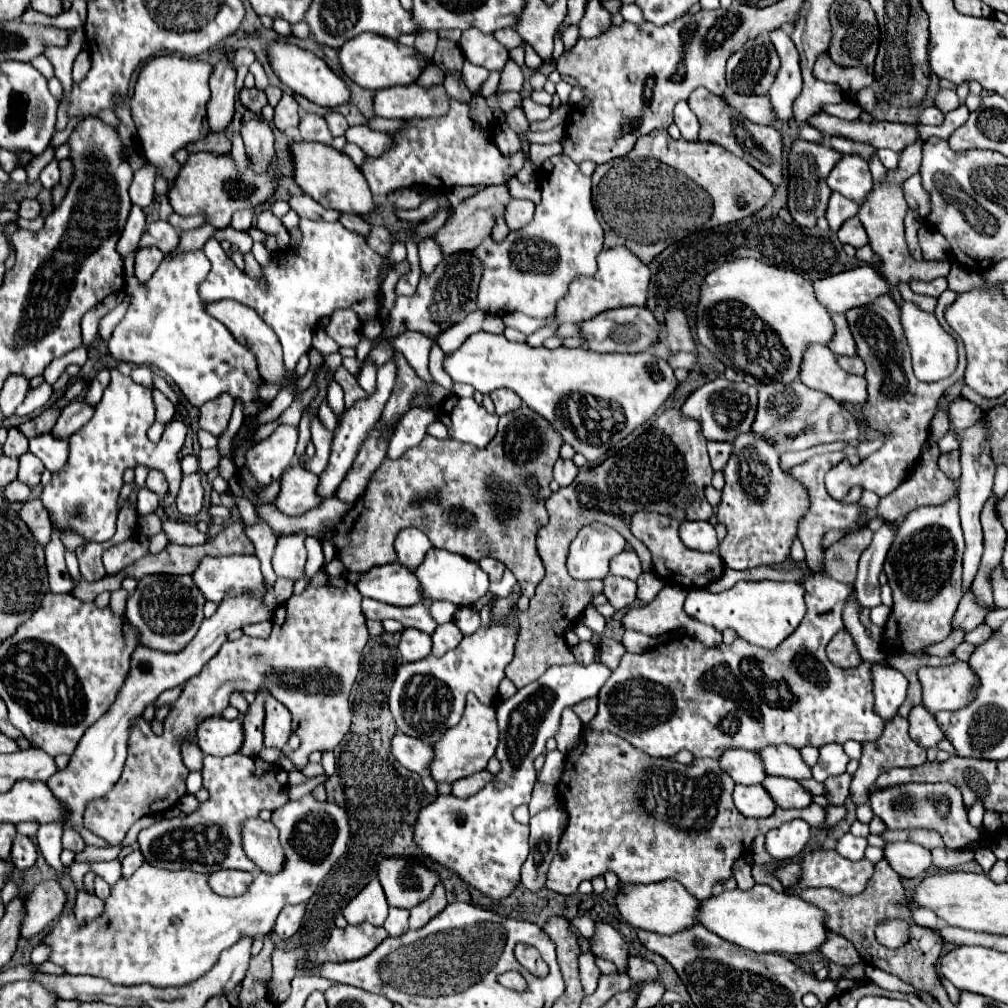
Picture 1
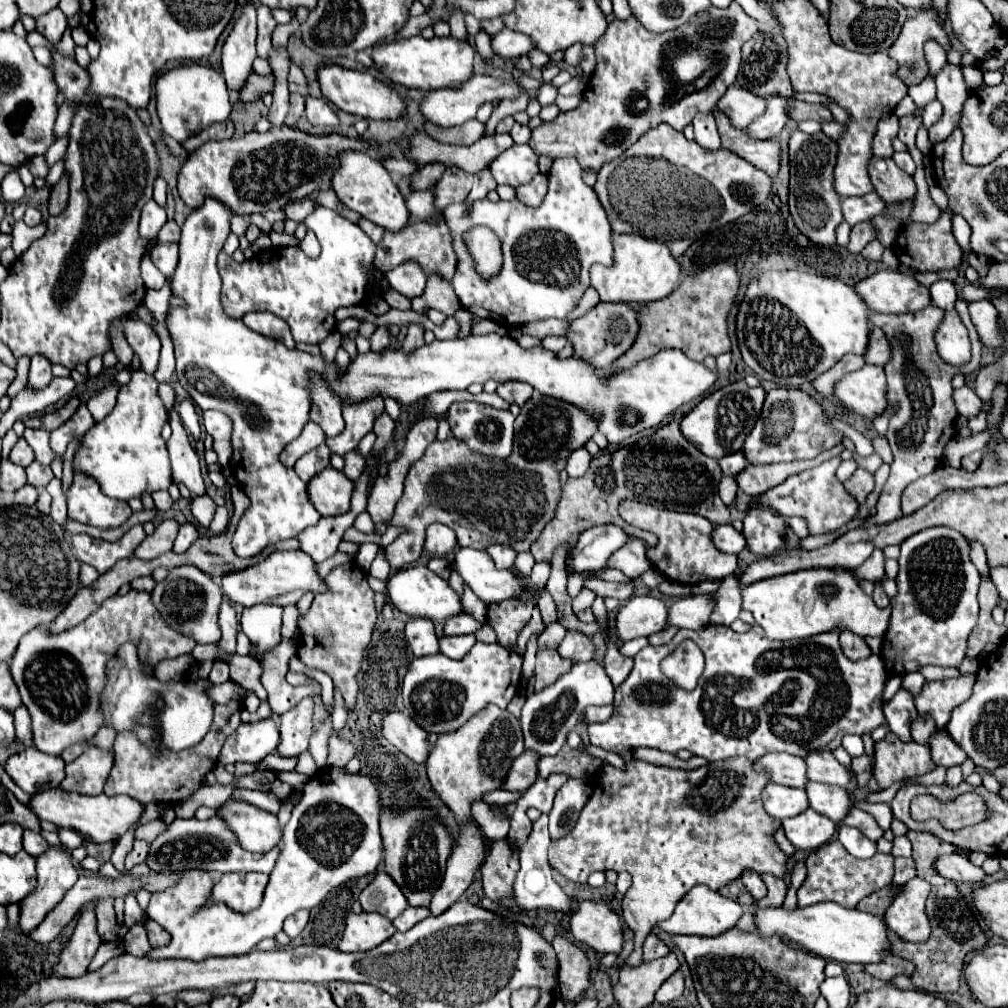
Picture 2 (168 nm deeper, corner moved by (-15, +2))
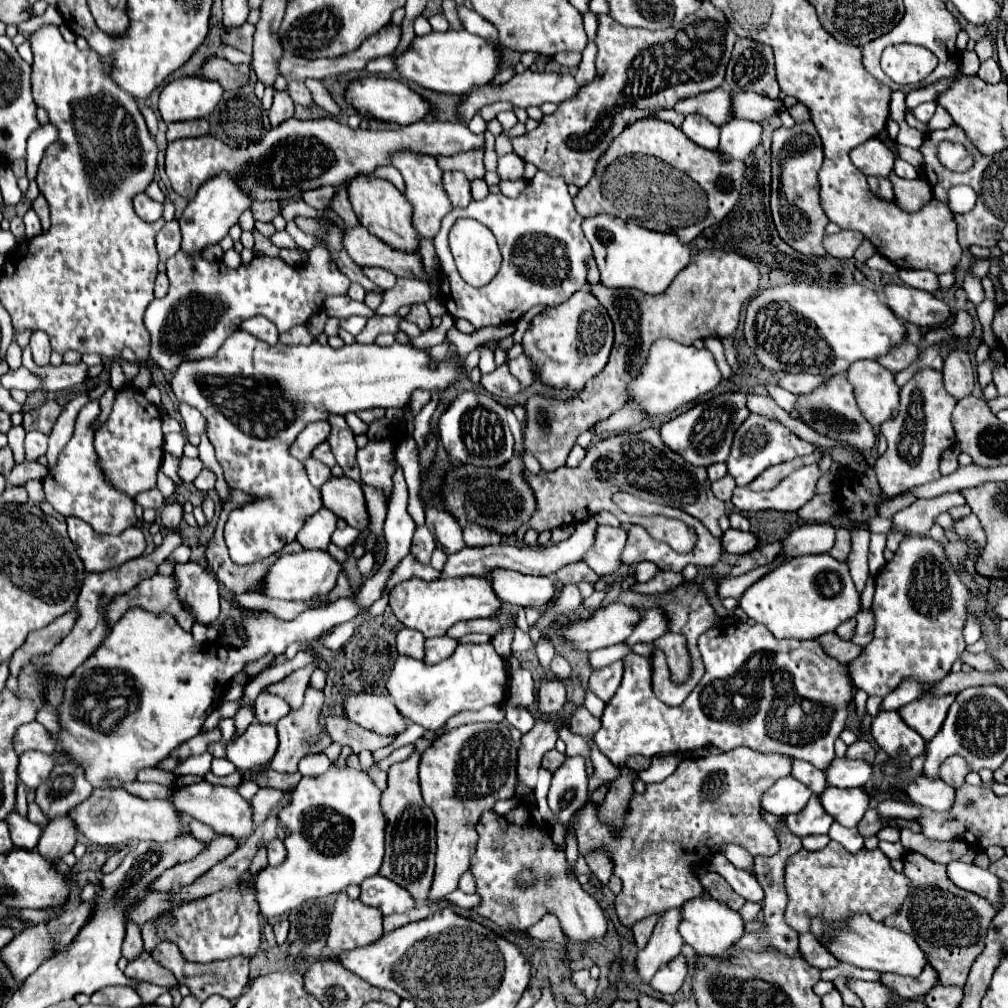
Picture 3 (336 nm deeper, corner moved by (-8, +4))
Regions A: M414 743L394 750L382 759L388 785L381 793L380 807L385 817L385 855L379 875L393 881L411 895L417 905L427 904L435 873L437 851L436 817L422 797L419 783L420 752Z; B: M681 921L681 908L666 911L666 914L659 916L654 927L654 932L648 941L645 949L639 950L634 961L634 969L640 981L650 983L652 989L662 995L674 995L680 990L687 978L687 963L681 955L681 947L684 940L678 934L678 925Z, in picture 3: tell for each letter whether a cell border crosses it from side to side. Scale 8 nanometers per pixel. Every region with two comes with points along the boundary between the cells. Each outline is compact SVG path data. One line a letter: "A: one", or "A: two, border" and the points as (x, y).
A: two, border (415, 752), (399, 762), (394, 762), (387, 770)
B: two, border (679, 954), (669, 962), (666, 962), (653, 975), (650, 982)

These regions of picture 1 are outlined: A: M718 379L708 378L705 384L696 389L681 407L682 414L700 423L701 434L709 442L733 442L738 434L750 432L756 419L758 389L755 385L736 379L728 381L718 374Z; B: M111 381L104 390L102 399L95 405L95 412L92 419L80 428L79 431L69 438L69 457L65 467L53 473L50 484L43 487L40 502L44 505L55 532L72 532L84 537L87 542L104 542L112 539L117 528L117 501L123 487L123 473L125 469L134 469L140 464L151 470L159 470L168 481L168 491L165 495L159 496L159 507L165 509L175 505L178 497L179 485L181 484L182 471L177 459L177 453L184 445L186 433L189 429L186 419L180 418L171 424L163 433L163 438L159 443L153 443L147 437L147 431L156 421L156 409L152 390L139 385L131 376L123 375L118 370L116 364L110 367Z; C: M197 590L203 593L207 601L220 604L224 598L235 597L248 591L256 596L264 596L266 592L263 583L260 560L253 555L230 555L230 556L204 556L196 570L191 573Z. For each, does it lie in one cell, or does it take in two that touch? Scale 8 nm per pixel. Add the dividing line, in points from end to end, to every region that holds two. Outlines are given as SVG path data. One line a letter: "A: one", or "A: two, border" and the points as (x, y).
A: one
B: one
C: one

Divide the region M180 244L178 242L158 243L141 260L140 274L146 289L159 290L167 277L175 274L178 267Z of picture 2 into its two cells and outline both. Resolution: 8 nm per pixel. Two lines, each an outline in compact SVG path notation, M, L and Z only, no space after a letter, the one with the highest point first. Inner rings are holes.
M178 242L158 243L149 250L149 257L155 267L166 277L175 274L178 267L180 255L180 244Z
M146 254L143 260L141 260L139 270L141 279L143 279L146 289L159 290L165 285L165 282L167 281L167 277L163 275L163 273L161 273L157 267L155 267L155 264L153 264L149 254Z

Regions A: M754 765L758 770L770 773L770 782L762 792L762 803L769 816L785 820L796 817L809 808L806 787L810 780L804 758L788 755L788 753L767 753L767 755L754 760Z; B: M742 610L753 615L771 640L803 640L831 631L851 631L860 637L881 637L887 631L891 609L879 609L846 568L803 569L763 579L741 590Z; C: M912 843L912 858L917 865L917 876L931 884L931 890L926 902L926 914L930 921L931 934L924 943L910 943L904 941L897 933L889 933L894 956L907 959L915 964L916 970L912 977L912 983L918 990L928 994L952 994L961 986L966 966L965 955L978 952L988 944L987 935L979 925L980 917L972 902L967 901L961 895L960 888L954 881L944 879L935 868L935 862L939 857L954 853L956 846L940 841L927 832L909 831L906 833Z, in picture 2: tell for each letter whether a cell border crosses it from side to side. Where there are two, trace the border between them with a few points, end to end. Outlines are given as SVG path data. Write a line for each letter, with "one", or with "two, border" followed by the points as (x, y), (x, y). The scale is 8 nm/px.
A: two, border (770, 782), (778, 782), (805, 790)
B: one
C: one

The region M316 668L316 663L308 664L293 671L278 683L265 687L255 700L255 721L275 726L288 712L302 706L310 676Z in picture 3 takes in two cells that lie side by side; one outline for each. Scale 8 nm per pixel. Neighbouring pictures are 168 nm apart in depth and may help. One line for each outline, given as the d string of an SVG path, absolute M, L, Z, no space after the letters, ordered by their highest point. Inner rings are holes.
M312 663L302 669L293 671L278 683L272 683L265 687L265 692L285 699L286 703L289 704L289 709L295 711L296 708L302 706L306 688L309 686L310 676L312 676L312 672L316 668L316 663Z
M265 690L259 693L255 701L255 721L259 723L275 726L280 719L283 719L291 711L285 699L268 694Z

